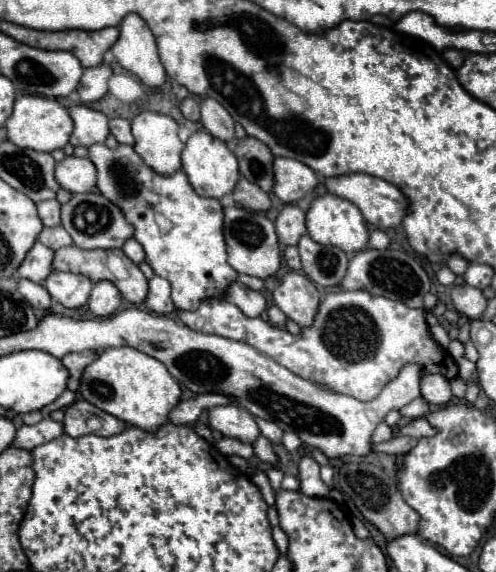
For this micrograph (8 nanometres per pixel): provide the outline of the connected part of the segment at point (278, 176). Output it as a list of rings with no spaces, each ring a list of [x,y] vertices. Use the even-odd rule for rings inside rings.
[[[285,157],[273,159],[273,175],[273,193],[285,203],[297,203],[303,195],[311,193],[319,183],[315,171],[311,171],[305,163]]]

